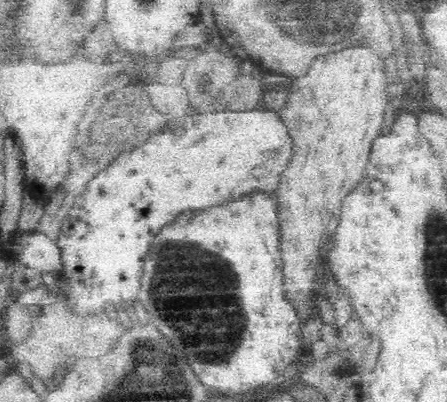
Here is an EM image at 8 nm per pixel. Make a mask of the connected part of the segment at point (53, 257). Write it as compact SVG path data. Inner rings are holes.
M38 232L22 234L14 242L10 242L6 250L14 252L18 264L26 264L28 268L55 272L63 267L60 248L56 246L56 241L49 240L44 234Z

